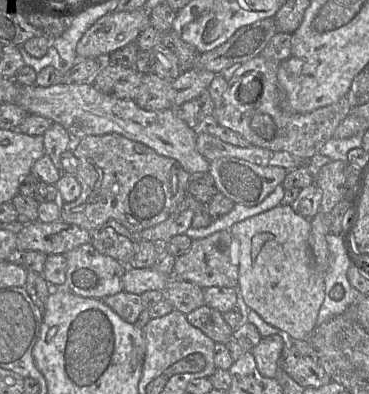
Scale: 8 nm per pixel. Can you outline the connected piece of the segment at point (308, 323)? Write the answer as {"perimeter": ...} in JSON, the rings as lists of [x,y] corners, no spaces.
{"perimeter":[[[279,204],[274,208],[271,208],[267,211],[264,211],[252,217],[249,217],[243,221],[237,222],[230,228],[231,234],[234,239],[231,247],[231,260],[233,264],[239,267],[238,287],[241,290],[242,297],[244,298],[245,303],[252,310],[255,310],[265,322],[286,332],[289,338],[297,340],[308,339],[312,334],[312,332],[314,331],[314,329],[316,328],[316,321],[318,318],[318,314],[325,297],[325,274],[319,272],[315,268],[308,244],[308,239],[311,231],[310,220],[311,219],[305,218],[297,214],[290,205]]]}

